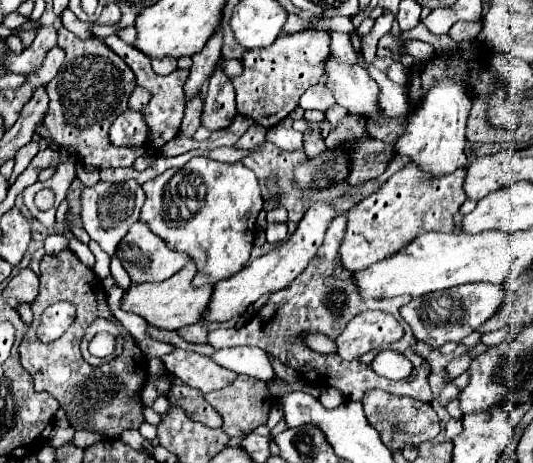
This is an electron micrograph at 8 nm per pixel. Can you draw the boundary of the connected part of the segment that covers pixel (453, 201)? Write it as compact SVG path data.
M407 163L401 171L391 175L373 195L361 199L347 211L347 229L339 245L341 267L355 273L371 263L403 249L413 237L425 231L455 231L453 215L467 199L463 193L465 169L457 169L451 175L427 179L415 165Z

